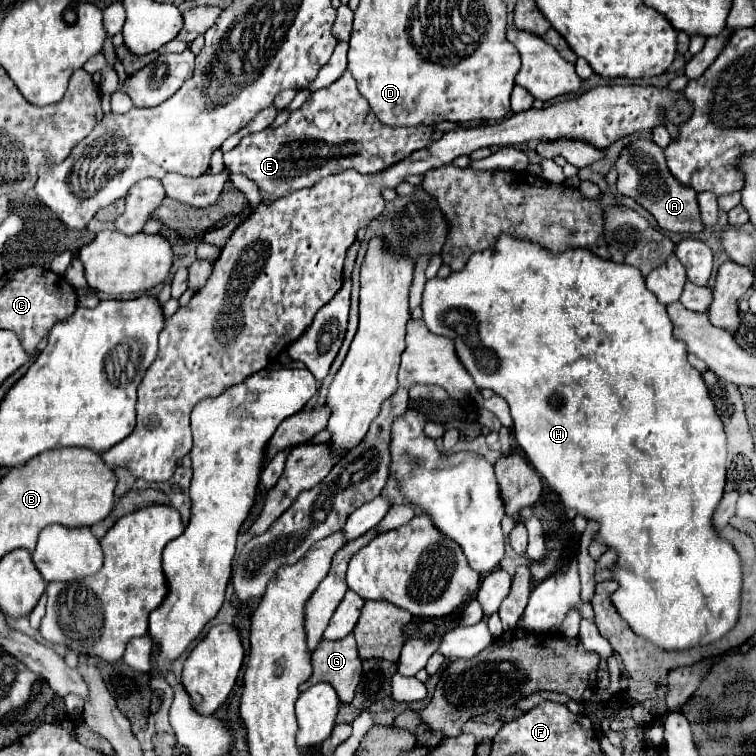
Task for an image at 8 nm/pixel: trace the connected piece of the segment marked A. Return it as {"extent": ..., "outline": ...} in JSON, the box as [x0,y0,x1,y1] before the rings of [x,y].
{"extent":[616,139,704,233],"outline":[[[636,139],[628,149],[622,151],[616,169],[620,171],[618,175],[618,193],[628,195],[636,199],[646,211],[654,215],[658,225],[664,231],[672,233],[700,233],[704,229],[704,223],[700,219],[698,211],[698,201],[696,201],[696,191],[688,185],[682,185],[676,181],[666,165],[664,151],[654,143],[646,139]]]}

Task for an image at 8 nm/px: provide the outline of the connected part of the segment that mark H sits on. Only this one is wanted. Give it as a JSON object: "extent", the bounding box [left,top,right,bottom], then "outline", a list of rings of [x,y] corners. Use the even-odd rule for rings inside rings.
{"extent":[422,235,740,651],"outline":[[[502,235],[496,241],[494,253],[490,249],[474,253],[462,271],[450,273],[448,277],[434,277],[426,283],[422,297],[424,323],[434,335],[442,335],[454,341],[456,355],[464,369],[472,375],[478,389],[488,387],[510,405],[514,419],[514,437],[534,469],[548,481],[548,485],[560,495],[562,503],[568,509],[576,509],[600,523],[600,531],[594,539],[606,543],[608,547],[618,549],[614,581],[620,583],[618,591],[612,593],[612,603],[618,613],[630,623],[634,633],[646,637],[648,641],[662,645],[666,651],[682,651],[692,645],[710,645],[724,637],[732,625],[736,625],[740,611],[740,557],[720,539],[712,527],[712,511],[722,499],[724,481],[726,481],[726,435],[722,421],[716,415],[716,407],[708,395],[702,375],[686,361],[686,345],[672,335],[672,321],[666,313],[666,307],[658,303],[656,295],[644,285],[640,271],[630,265],[620,265],[604,261],[588,249],[568,249],[564,253],[552,255],[548,249],[532,243],[528,239],[518,239],[512,235]],[[552,399],[558,399],[558,407],[552,405]]]}

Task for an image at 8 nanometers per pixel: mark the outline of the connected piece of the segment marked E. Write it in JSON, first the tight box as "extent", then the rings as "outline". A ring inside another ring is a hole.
{"extent":[224,71,432,203],"outline":[[[346,71],[338,81],[332,83],[328,89],[314,91],[306,103],[290,113],[288,121],[280,125],[278,129],[262,129],[254,135],[244,137],[232,151],[224,153],[224,163],[230,173],[244,173],[250,181],[258,185],[260,191],[260,203],[272,203],[292,191],[312,187],[316,181],[320,181],[326,175],[340,173],[344,169],[356,169],[364,175],[376,175],[388,169],[390,165],[396,165],[398,161],[406,159],[410,153],[426,147],[432,137],[432,127],[418,125],[418,127],[390,127],[376,119],[376,115],[370,111],[370,105],[364,97],[360,97],[360,91],[356,89],[356,81],[350,71]]]}

